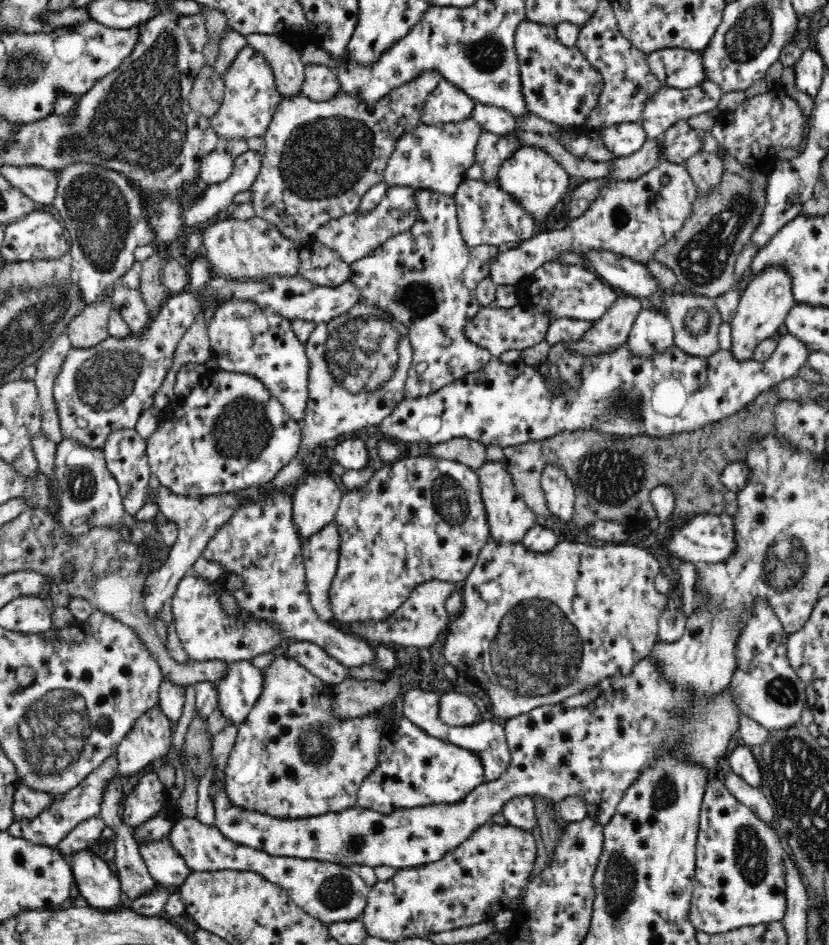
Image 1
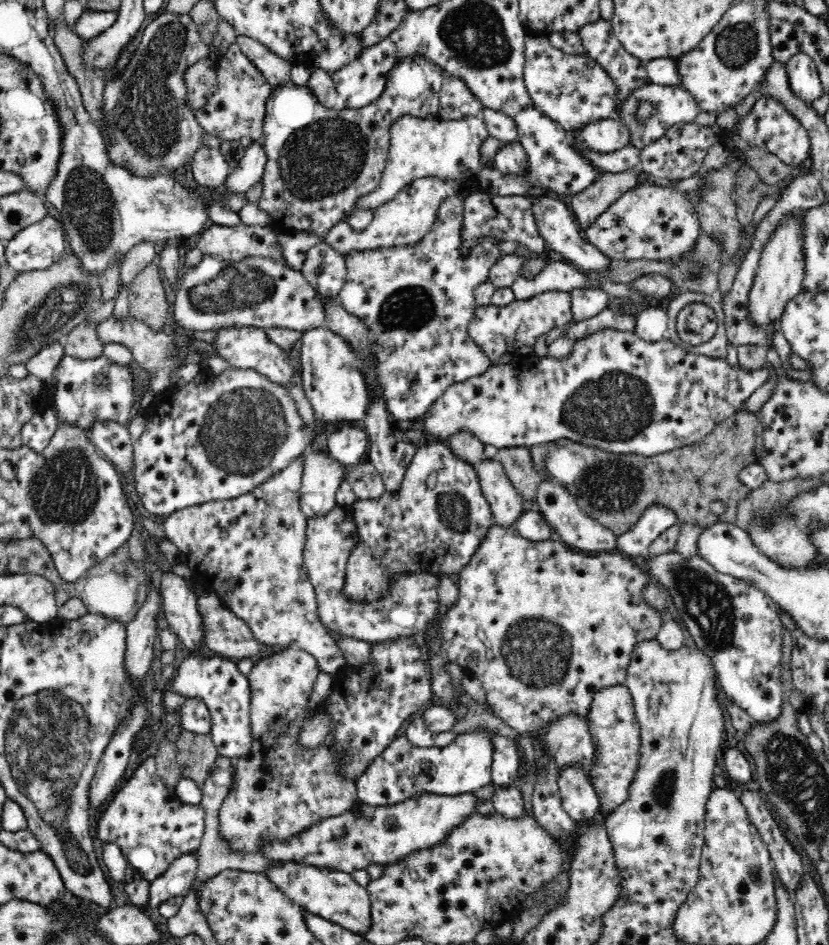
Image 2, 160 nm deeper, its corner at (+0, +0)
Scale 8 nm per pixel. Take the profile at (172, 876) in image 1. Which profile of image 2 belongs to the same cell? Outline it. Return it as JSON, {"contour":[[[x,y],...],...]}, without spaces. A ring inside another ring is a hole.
{"contour":[[[155,757],[146,758],[98,817],[97,835],[103,842],[120,846],[127,863],[152,882],[162,876],[174,860],[194,853],[205,832],[206,814],[198,804],[183,804],[177,795],[166,787],[157,773]]]}

